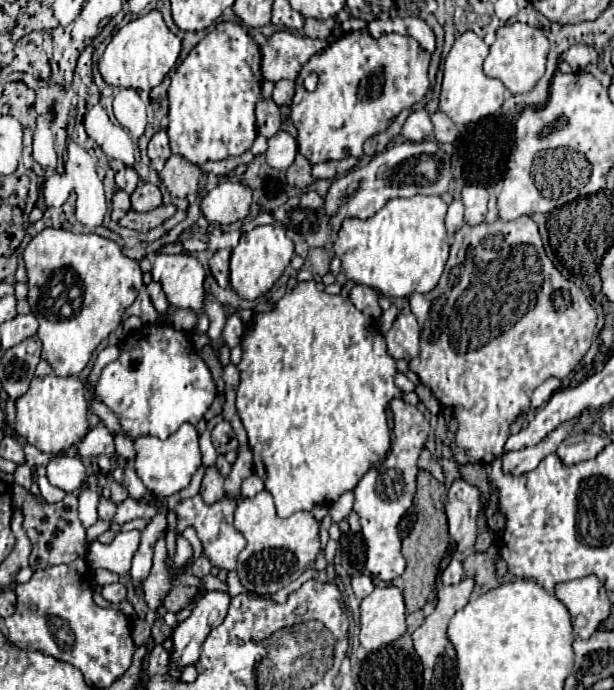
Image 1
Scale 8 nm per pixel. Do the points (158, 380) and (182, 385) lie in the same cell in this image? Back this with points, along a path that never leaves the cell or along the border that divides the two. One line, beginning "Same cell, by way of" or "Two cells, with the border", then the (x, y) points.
Same cell, by way of (170, 383)

